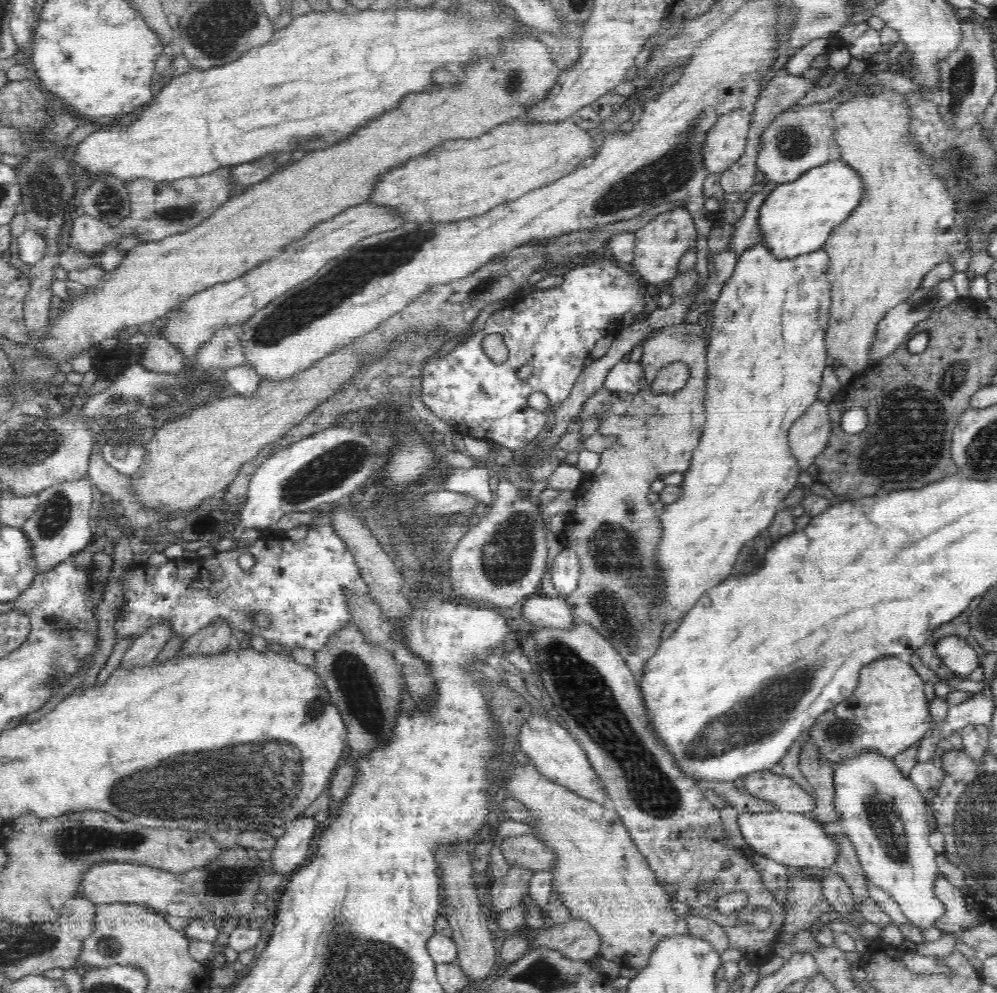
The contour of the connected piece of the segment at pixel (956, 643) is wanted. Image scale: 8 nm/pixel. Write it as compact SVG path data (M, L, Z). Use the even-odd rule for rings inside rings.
M956 635L945 636L937 640L935 655L941 658L950 670L960 674L960 678L967 678L977 666L980 666L980 659L966 639Z

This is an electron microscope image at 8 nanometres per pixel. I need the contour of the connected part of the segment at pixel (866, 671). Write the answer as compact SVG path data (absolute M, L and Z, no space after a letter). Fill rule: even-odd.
M888 656L874 660L859 672L859 683L854 692L846 700L827 709L822 716L816 718L816 726L810 734L808 742L818 744L818 758L830 762L830 767L840 767L850 759L856 759L862 754L878 753L883 759L893 759L914 743L922 740L932 726L932 717L928 711L924 682L911 663L902 661L899 657Z

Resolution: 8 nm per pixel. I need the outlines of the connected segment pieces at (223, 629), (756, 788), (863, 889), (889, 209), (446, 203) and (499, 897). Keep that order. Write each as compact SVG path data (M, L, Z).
M218 618L186 639L181 648L189 649L190 653L216 653L230 644L231 629L225 620Z
M768 769L745 775L743 787L752 796L771 802L780 811L810 815L815 810L815 800L808 792L794 780L773 774Z
M838 835L837 840L840 842L841 852L837 862L832 866L832 870L844 878L853 898L857 904L861 904L870 898L866 882L868 878L858 860L854 845L843 835Z
M880 86L876 93L856 94L842 102L831 114L834 118L833 138L840 148L841 160L852 165L864 181L864 195L861 202L847 219L834 227L823 249L828 252L831 284L830 321L827 322L824 345L828 354L840 360L854 374L864 373L869 356L878 338L877 324L888 312L906 300L921 287L926 273L944 259L950 257L950 246L966 240L967 226L958 220L954 200L946 196L946 186L931 174L921 154L907 144L907 122L909 110L903 98L890 88Z
M571 117L560 121L514 119L491 128L482 133L482 136L468 140L447 140L431 148L426 154L393 167L382 174L366 201L397 207L404 215L404 220L410 220L410 224L418 220L462 220L462 216L478 216L478 212L488 212L490 208L494 208L494 204L502 204L502 200L514 200L514 196L522 196L522 192L530 192L530 188L552 184L554 180L574 171L592 154L592 135Z
M510 866L505 876L489 879L491 908L500 914L508 908L518 906L528 895L530 878L534 870Z

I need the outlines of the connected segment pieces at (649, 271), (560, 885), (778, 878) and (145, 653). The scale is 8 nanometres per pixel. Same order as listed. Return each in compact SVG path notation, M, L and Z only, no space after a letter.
M685 207L670 209L655 216L648 224L635 232L633 272L637 272L643 282L654 286L667 285L678 276L678 262L696 244L698 232L692 214Z
M528 763L514 768L510 780L506 780L504 790L507 798L521 802L536 819L532 836L539 836L537 838L540 838L549 850L555 850L555 865L551 870L552 891L558 894L560 902L567 906L570 919L581 918L593 925L601 938L599 954L602 957L621 967L642 970L648 966L654 950L662 940L690 934L688 923L677 917L670 905L671 897L658 883L655 872L634 844L620 816L609 804L580 797L568 788L549 780Z
M756 853L755 857L749 861L760 873L766 889L775 894L777 902L781 902L782 905L786 904L788 901L787 880L789 879L786 865L772 862L771 859L759 853Z
M167 620L158 624L152 624L142 636L134 639L130 648L124 653L122 667L144 666L164 648L164 645L171 638L171 626Z

